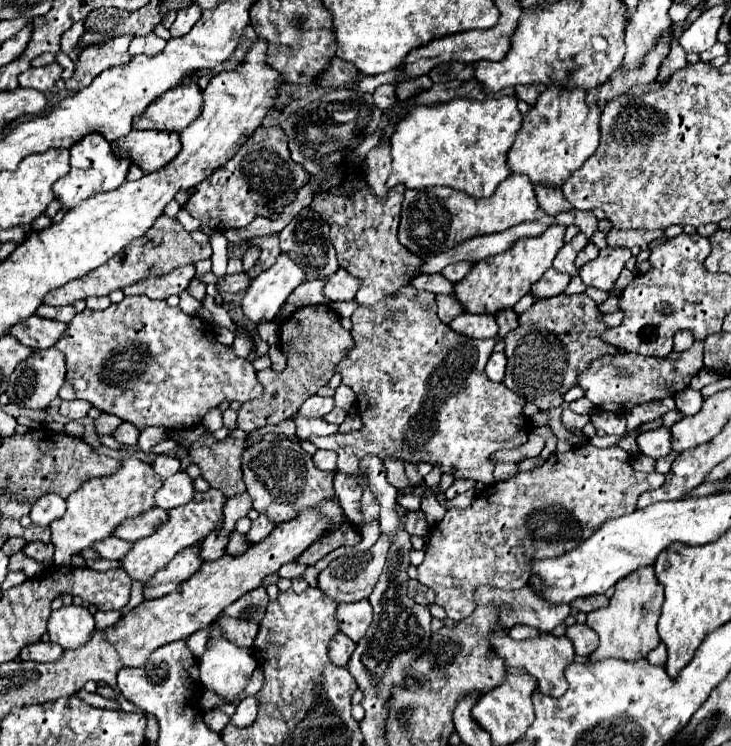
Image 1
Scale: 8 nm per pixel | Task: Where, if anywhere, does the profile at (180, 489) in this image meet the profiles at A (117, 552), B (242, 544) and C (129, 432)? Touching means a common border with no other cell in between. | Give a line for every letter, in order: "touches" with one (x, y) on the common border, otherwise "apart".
A: apart
B: apart
C: apart

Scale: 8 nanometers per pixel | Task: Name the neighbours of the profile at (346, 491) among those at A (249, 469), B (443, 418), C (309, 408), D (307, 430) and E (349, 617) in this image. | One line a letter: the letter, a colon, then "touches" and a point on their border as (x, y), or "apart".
A: touches (333, 486)
B: touches (360, 488)
C: apart
D: apart
E: apart

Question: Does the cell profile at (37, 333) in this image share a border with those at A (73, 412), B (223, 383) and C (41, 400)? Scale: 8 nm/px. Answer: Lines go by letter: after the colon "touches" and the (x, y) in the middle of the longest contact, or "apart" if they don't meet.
A: apart
B: touches (61, 336)
C: touches (44, 348)

